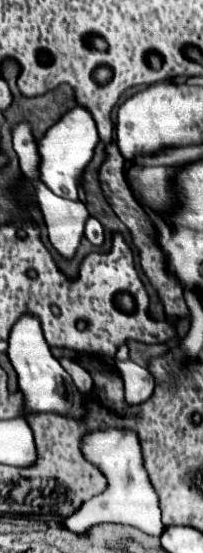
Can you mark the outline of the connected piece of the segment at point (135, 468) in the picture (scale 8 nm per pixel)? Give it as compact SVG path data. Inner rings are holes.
M114 427L86 431L86 435L82 437L82 455L84 459L90 459L94 467L100 469L100 473L108 481L108 487L100 495L84 501L74 513L64 517L64 527L68 531L84 533L88 527L108 521L108 523L132 525L148 535L162 535L164 523L162 523L160 499L144 467L142 445L140 445L138 433L132 429L120 431Z

